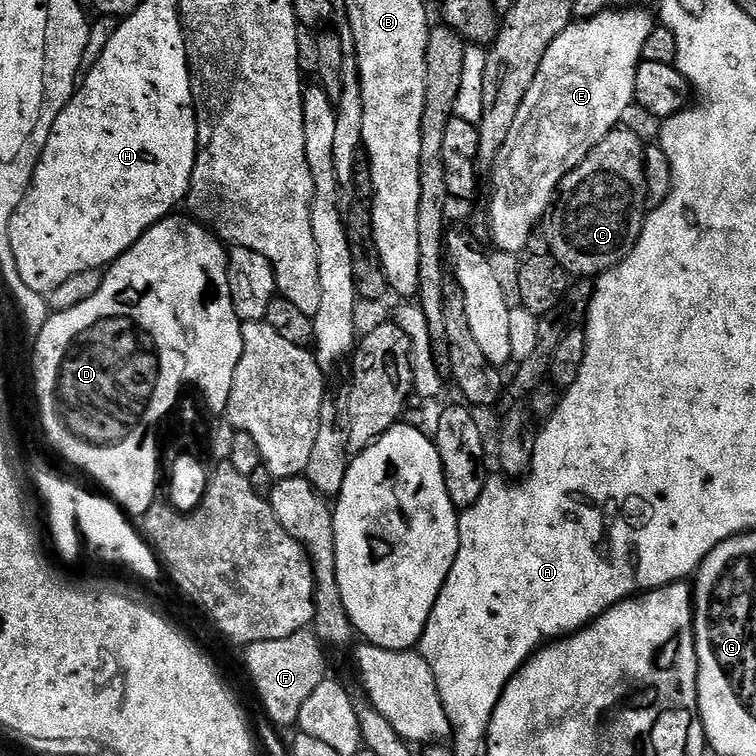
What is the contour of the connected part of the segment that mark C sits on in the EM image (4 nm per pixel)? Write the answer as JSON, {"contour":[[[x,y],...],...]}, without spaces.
{"contour":[[[625,126],[612,129],[602,142],[593,146],[587,158],[566,178],[554,193],[552,207],[548,209],[543,221],[542,232],[548,239],[547,251],[561,264],[572,278],[598,278],[603,272],[616,268],[630,254],[642,234],[646,215],[644,203],[644,150],[645,141],[640,141],[636,132]]]}

